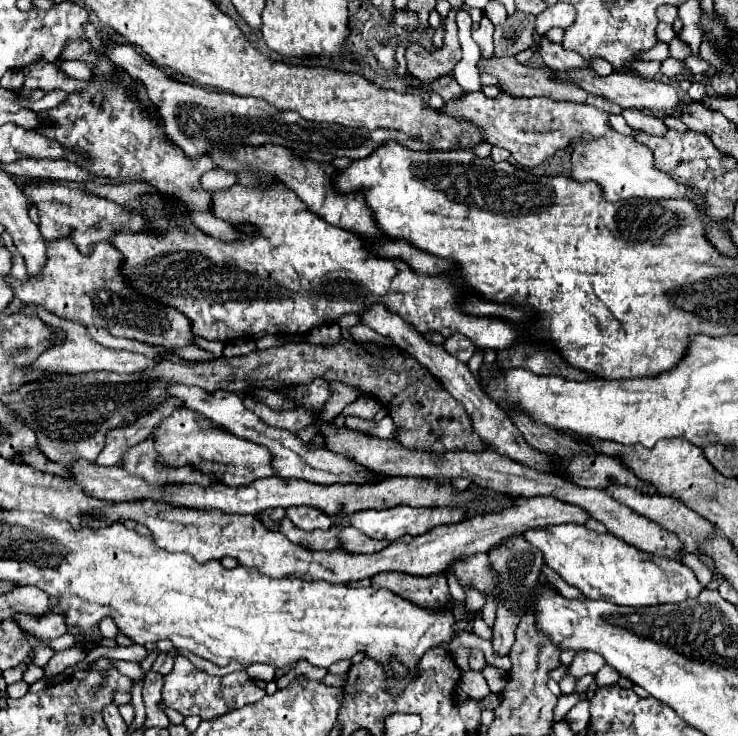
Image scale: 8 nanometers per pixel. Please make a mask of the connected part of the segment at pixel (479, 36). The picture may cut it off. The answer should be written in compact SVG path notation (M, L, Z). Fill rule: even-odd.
M484 14L482 20L480 20L480 28L476 28L472 32L472 38L474 42L480 46L482 50L482 56L492 56L494 52L494 46L492 46L492 32L494 32L494 24L488 20L488 16Z

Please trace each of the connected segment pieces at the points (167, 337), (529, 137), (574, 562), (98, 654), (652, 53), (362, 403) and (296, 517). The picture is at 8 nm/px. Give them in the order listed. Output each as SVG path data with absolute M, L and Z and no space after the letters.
M68 236L48 240L46 244L46 264L40 276L28 276L28 280L16 280L14 276L4 276L4 280L14 290L24 306L44 306L48 312L82 324L108 330L112 336L132 338L146 344L156 344L164 348L188 346L192 340L192 330L188 318L180 316L176 308L160 308L160 304L148 304L136 296L130 288L124 288L120 280L120 252L114 250L110 242L94 244L92 254L82 254Z
M468 92L458 100L450 100L444 104L442 112L456 118L472 120L484 128L484 138L492 146L500 146L510 150L512 158L520 166L538 166L548 156L552 156L558 148L570 146L574 140L584 136L596 138L604 136L610 130L610 118L606 112L574 104L574 102L556 102L548 98L516 98L500 92L496 98L488 98L482 92Z
M580 524L540 526L524 532L524 538L544 554L544 562L568 584L576 586L590 600L608 600L618 606L654 606L682 602L698 596L702 584L694 572L676 560L640 552L636 546L612 536L598 534Z
M132 644L132 646L116 646L116 648L96 648L92 654L87 654L86 658L78 663L74 669L74 672L77 670L85 670L88 668L90 663L93 663L94 660L106 656L106 658L118 658L118 660L130 660L130 662L142 662L146 658L148 650L146 648L140 648L138 644Z
M656 42L654 48L640 54L640 60L666 60L670 56L670 46L664 42Z
M362 396L358 398L353 403L347 405L343 411L333 419L333 424L336 427L344 426L344 421L346 416L357 416L367 420L374 419L380 408L383 405L380 403L380 406L376 406L379 401L373 397Z
M292 506L286 510L286 516L294 522L296 528L302 528L302 530L314 530L314 528L326 530L332 524L328 514L310 506Z

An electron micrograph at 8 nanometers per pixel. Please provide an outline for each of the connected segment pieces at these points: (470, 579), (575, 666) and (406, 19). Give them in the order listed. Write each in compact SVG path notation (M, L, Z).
M476 554L466 560L458 560L450 566L450 570L458 576L460 584L472 584L480 592L496 594L496 574L488 568L488 554Z
M582 650L572 660L568 674L572 674L574 678L582 678L584 674L596 674L604 664L606 664L606 660L602 656L598 656L596 652L584 652Z
M398 10L398 12L394 14L394 22L398 22L400 26L406 26L410 32L416 30L416 16L412 16L410 12L402 12L402 10Z

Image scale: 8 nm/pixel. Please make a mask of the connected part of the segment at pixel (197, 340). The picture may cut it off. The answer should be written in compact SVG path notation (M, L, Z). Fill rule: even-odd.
M194 336L192 344L202 348L202 350L206 350L206 352L210 352L210 354L214 354L214 356L222 356L222 350L224 350L224 342L216 342L216 340L208 342L208 340L200 338L200 336Z

